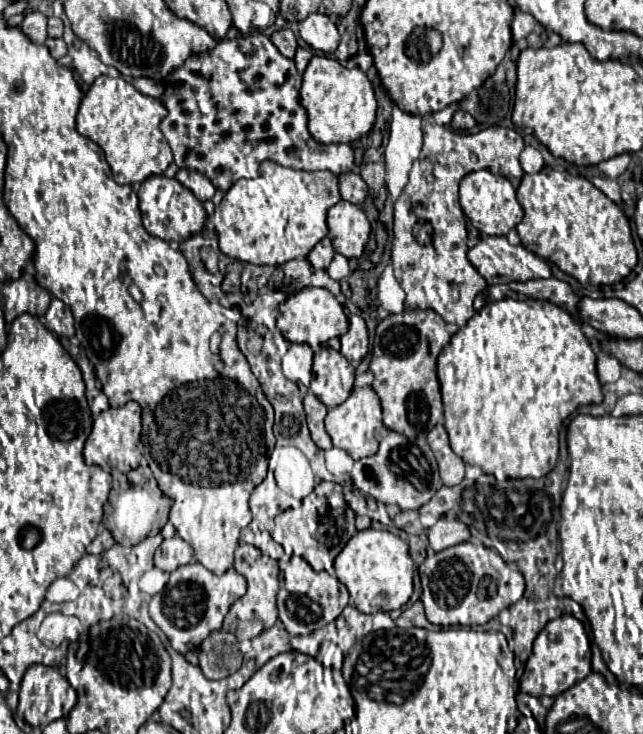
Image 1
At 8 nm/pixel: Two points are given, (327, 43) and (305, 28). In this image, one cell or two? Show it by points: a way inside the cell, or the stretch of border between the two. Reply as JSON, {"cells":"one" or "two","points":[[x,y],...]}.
{"cells":"one","points":[[316,38]]}

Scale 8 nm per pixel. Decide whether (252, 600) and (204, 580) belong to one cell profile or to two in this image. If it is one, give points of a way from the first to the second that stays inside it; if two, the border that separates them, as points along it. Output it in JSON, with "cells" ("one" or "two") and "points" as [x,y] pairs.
{"cells":"two","points":[[222,628],[225,615],[229,612],[231,605],[237,599],[243,597],[247,590],[247,580],[233,566]]}

